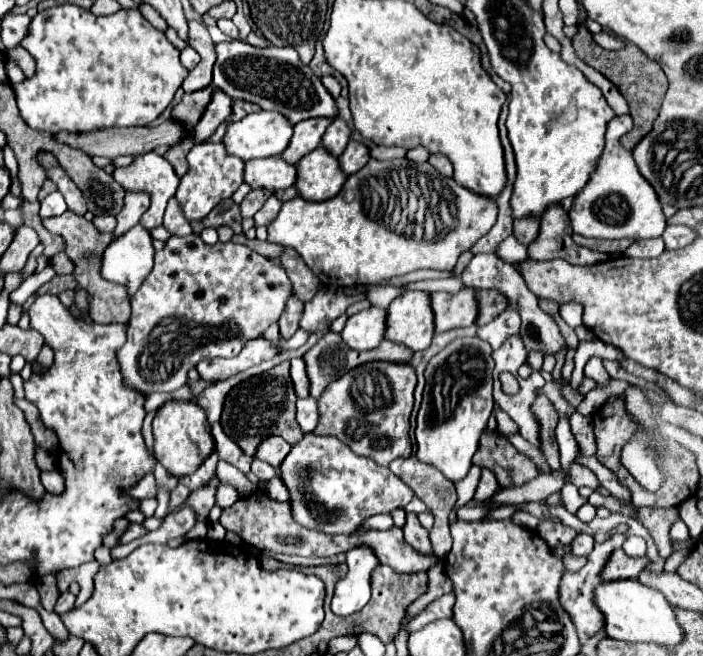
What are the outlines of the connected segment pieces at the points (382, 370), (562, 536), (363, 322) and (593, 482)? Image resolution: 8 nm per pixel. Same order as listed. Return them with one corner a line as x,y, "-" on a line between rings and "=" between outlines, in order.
368,362
334,380
320,396
320,424
316,434
334,436
350,446
358,456
372,458
378,466
388,466
394,458
410,456
410,412
414,406
416,372
410,364
=
540,520
536,532
552,548
556,548
556,546
568,546
574,540
574,536
576,536
574,528
568,528
564,524
556,524
552,520
=
370,306
348,318
342,330
344,342
354,350
372,350
384,340
386,332
386,310
=
572,462
572,466
570,466
570,480
576,486
588,486
592,490
598,490
598,486
600,486
596,474
592,470
588,470
586,466
580,466
576,462

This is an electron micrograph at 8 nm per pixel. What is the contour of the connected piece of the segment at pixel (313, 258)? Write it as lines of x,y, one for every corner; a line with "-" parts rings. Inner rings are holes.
372,158
362,170
348,176
338,196
324,202
308,202
302,196
296,196
284,202
276,220
268,226
268,240
280,246
294,248
302,256
306,266
326,284
328,278
336,280
336,284
340,286
356,286
374,284
420,268
452,270
458,256
466,252
478,238
482,238
494,226
498,216
496,202
486,196
472,194
464,186
456,184
452,178
440,176
428,162
420,164
418,172
442,180
446,190
450,190
450,202
456,204
456,228
450,230
450,234
446,234
446,238
438,242
402,238
390,232
382,214
382,188
388,182
390,170
396,170
400,166
400,160
378,162
-
344,192
354,192
354,198
350,202
344,200

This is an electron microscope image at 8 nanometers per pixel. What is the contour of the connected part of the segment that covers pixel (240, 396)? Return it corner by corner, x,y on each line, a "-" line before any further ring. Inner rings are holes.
282,362
276,368
254,376
230,390
222,410
222,424
226,434
230,434
230,438
248,456
256,454
256,446
266,436
282,436
288,444
294,446
302,438
302,430
296,422
296,394
290,378
290,362

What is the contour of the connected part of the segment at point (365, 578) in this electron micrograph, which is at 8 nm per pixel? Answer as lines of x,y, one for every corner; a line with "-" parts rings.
366,546
346,552
348,574
336,582
332,612
338,616
350,616
362,610
370,600
370,574
378,566
378,558

